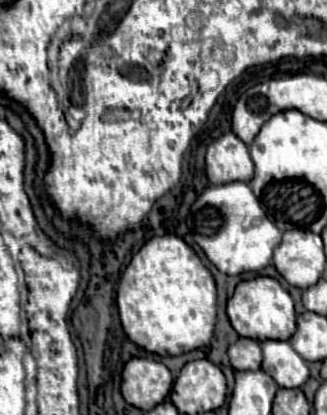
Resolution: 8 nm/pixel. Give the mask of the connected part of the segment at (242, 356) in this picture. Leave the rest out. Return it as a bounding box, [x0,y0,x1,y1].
[227,338,261,370]

